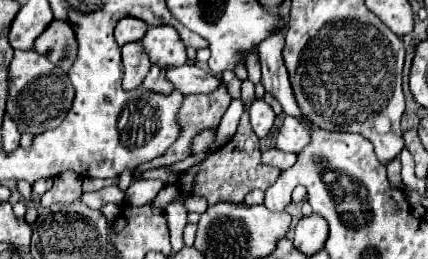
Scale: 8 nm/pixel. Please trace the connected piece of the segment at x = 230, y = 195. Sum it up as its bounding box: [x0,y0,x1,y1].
[175,80,281,206]

